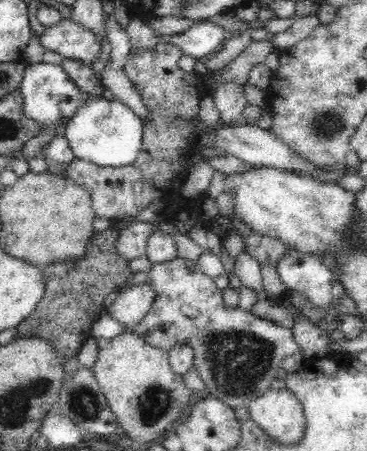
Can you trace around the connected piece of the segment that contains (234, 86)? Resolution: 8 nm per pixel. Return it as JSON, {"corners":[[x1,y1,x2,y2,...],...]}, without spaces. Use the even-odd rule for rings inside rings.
{"corners":[[232,82,218,85,212,96,225,125,236,124,247,106,244,98,244,85]]}

